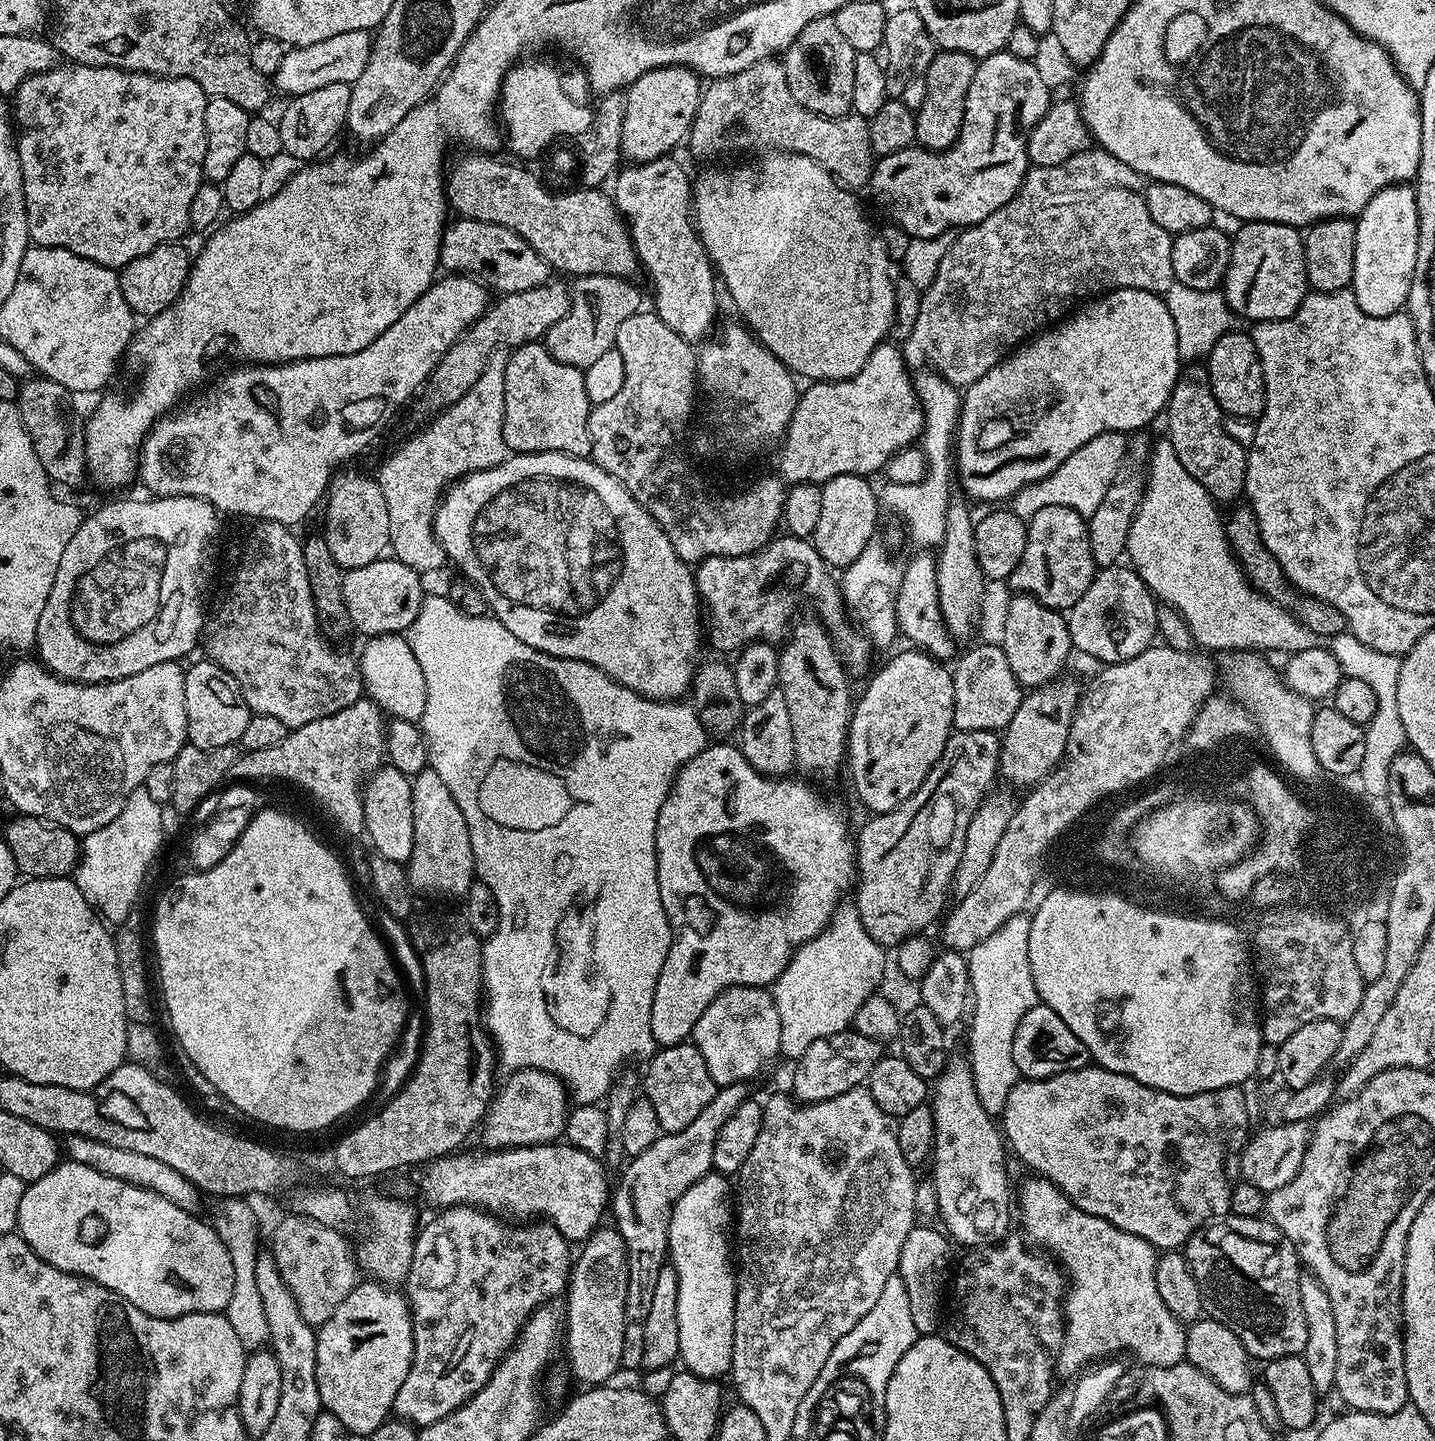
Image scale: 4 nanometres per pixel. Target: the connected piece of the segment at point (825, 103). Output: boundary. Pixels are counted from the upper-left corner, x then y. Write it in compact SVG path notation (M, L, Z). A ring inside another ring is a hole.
M835 15L814 18L806 22L802 34L782 53L786 70L786 82L790 82L790 94L798 98L806 110L819 116L846 116L853 111L854 70L856 51L838 30Z

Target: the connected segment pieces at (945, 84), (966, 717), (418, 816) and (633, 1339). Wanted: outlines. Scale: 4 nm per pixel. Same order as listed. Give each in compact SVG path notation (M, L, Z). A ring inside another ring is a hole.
M937 51L922 77L924 101L920 108L918 104L916 112L916 138L919 147L933 150L948 148L958 138L966 110L966 94L970 90L970 82L974 82L977 63L977 57L965 52Z
M999 643L976 644L969 652L963 652L955 661L956 668L951 669L954 682L952 727L957 732L986 730L999 733L1008 727L1020 705L1022 689L1018 678L1014 678L1014 670L1010 670L1010 662L1006 662L1006 654Z
M432 767L423 768L411 777L412 805L414 806L414 850L406 865L408 887L413 893L437 896L440 900L463 901L476 876L476 863L470 846L470 830L466 830L466 818L454 802L446 782L438 778Z
M747 1083L726 1084L717 1087L714 1098L710 1098L710 1102L706 1102L702 1114L698 1114L698 1118L694 1118L694 1122L690 1122L690 1126L686 1126L686 1130L661 1134L658 1142L654 1142L654 1146L649 1146L648 1149L642 1150L642 1154L631 1157L619 1173L619 1175L621 1174L620 1185L617 1188L615 1185L610 1196L610 1216L616 1219L614 1221L616 1233L623 1238L628 1251L626 1314L632 1319L629 1319L626 1334L622 1338L620 1362L625 1369L639 1369L642 1365L642 1323L636 1318L643 1318L646 1310L650 1310L650 1298L654 1298L654 1282L658 1279L658 1270L669 1259L668 1231L670 1230L670 1218L674 1214L674 1206L678 1202L678 1198L682 1198L682 1194L686 1194L686 1190L690 1186L694 1186L694 1182L698 1182L698 1178L713 1171L714 1138L718 1138L718 1130L722 1130L722 1122L727 1122L734 1115L734 1110L738 1110L738 1106L742 1106L742 1102L749 1099L748 1088Z

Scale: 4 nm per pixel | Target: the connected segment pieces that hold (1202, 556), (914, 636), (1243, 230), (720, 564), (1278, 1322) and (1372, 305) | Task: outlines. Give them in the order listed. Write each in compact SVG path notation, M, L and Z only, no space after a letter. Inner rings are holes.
M1160 438L1156 444L1157 448L1152 452L1152 461L1148 464L1148 480L1144 484L1144 493L1146 498L1141 499L1140 510L1137 512L1134 522L1130 526L1130 534L1128 535L1128 550L1126 553L1127 559L1130 561L1134 571L1143 578L1146 586L1151 588L1153 593L1161 601L1173 608L1177 608L1184 620L1188 624L1188 628L1192 631L1192 639L1197 645L1202 644L1206 648L1236 648L1235 650L1259 650L1261 653L1269 654L1268 652L1284 652L1283 654L1291 654L1301 652L1302 650L1310 650L1317 647L1318 637L1310 631L1306 626L1302 626L1300 621L1285 605L1276 604L1269 596L1264 595L1258 588L1253 588L1248 582L1247 575L1240 563L1232 552L1232 545L1228 542L1228 535L1224 533L1225 521L1222 519L1222 512L1218 509L1217 501L1213 500L1211 494L1198 483L1190 474L1190 470L1186 470L1186 466L1182 466L1182 462L1178 462L1178 454L1174 454L1174 446L1167 443L1165 439Z
M920 550L909 564L903 565L904 577L896 598L896 620L899 635L909 640L909 645L919 651L928 653L935 660L948 662L957 655L957 641L944 624L943 614L939 608L939 592L936 589L937 557L931 551ZM953 655L953 656L952 656ZM952 656L952 657L951 657Z
M1269 220L1244 222L1239 227L1236 236L1234 232L1231 237L1232 253L1226 284L1240 292L1256 280L1256 288L1248 288L1240 296L1239 315L1249 316L1252 322L1290 318L1310 291L1303 235L1291 224L1271 224Z
M780 535L769 540L766 546L762 546L756 552L741 556L711 556L700 561L695 569L696 591L706 609L706 640L707 643L708 640L712 643L712 648L716 651L713 653L728 654L724 652L732 651L735 653L745 644L753 642L779 645L787 637L790 631L790 621L793 619L792 588L801 588L812 599L812 608L817 612L813 613L828 632L828 636L840 656L840 663L844 665L845 669L852 671L853 668L856 672L862 671L872 660L874 645L850 619L837 577L833 575L824 559L818 554L811 539L803 536ZM772 572L780 572L780 580L774 581L773 584Z
M1231 1214L1217 1218L1197 1230L1182 1251L1198 1282L1198 1290L1204 1299L1204 1312L1211 1319L1222 1322L1222 1326L1230 1326L1230 1330L1238 1334L1238 1342L1246 1346L1249 1357L1267 1362L1303 1353L1306 1346L1306 1318L1302 1315L1300 1297L1302 1265L1296 1255L1296 1247L1277 1230L1271 1220Z
M1411 183L1388 185L1372 195L1370 202L1361 210L1356 220L1354 274L1350 291L1366 314L1389 316L1407 305L1419 233L1416 189Z

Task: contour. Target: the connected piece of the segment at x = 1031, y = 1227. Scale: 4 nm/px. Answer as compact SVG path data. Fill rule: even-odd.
M1032 1174L1027 1178L1029 1180L1020 1188L1020 1224L1024 1227L1023 1235L1037 1249L1055 1257L1068 1283L1064 1298L1064 1341L1056 1363L1057 1377L1075 1377L1093 1362L1115 1357L1115 1352L1129 1352L1142 1363L1148 1364L1149 1369L1181 1363L1186 1350L1186 1328L1178 1318L1174 1318L1174 1314L1170 1314L1170 1310L1166 1310L1166 1302L1162 1302L1158 1295L1158 1286L1154 1282L1157 1249L1146 1242L1146 1238L1138 1238L1138 1234L1118 1230L1118 1226L1106 1222L1106 1218L1078 1210L1062 1194L1062 1190L1058 1190L1058 1186L1043 1176Z

